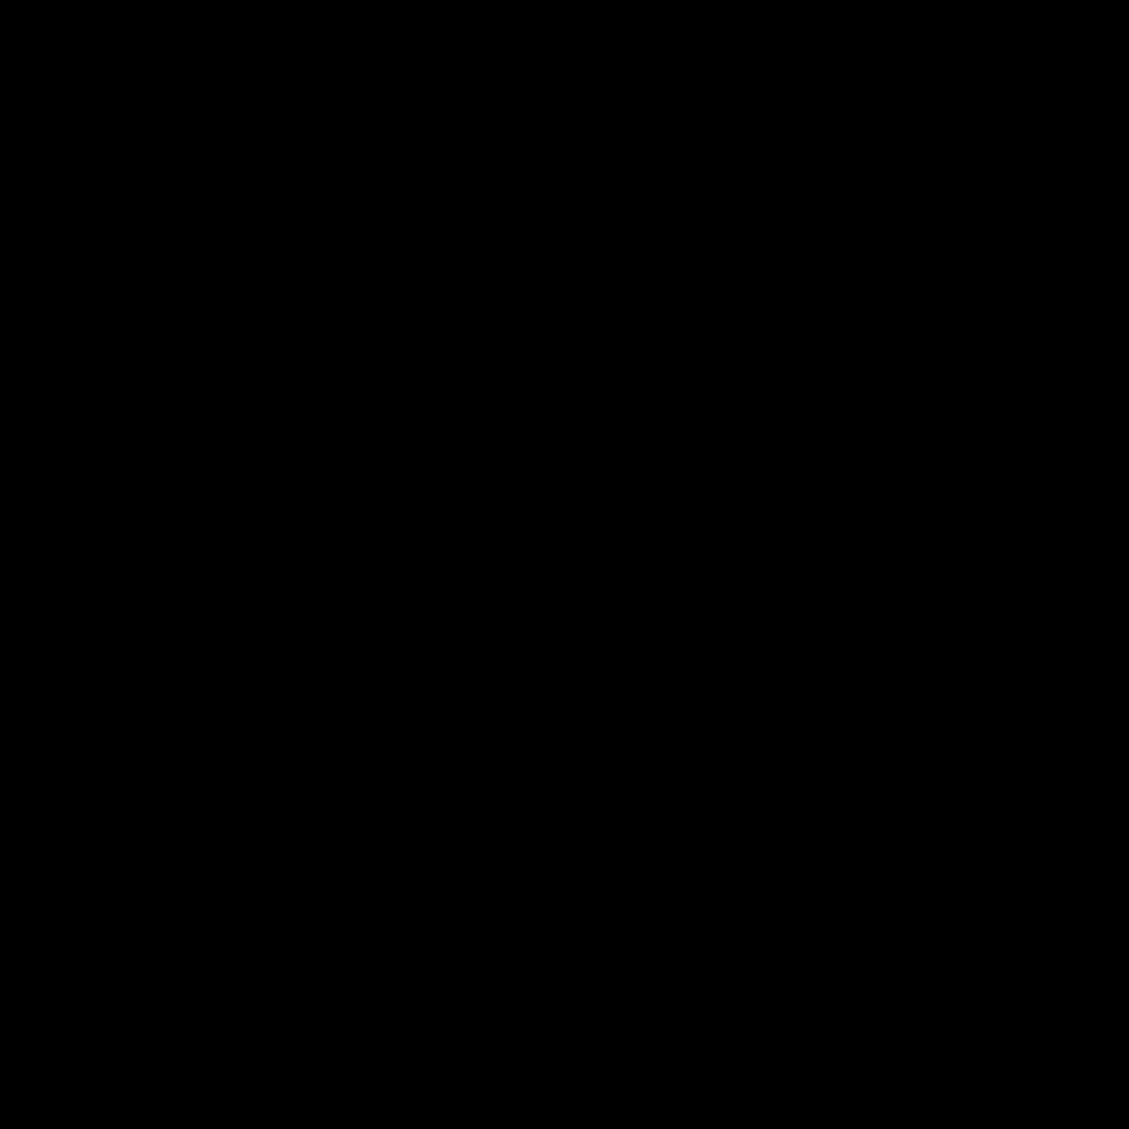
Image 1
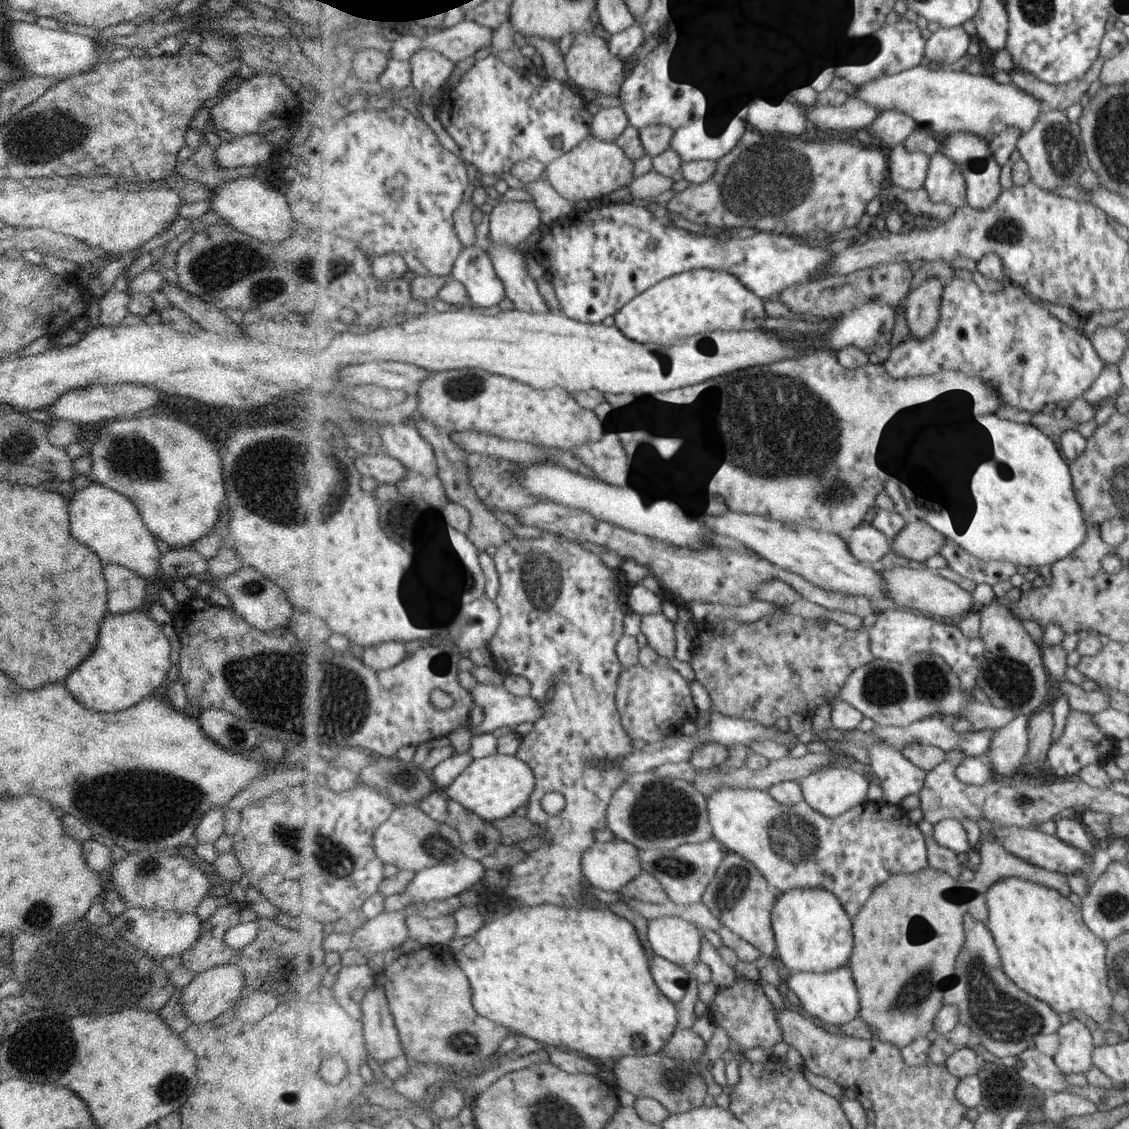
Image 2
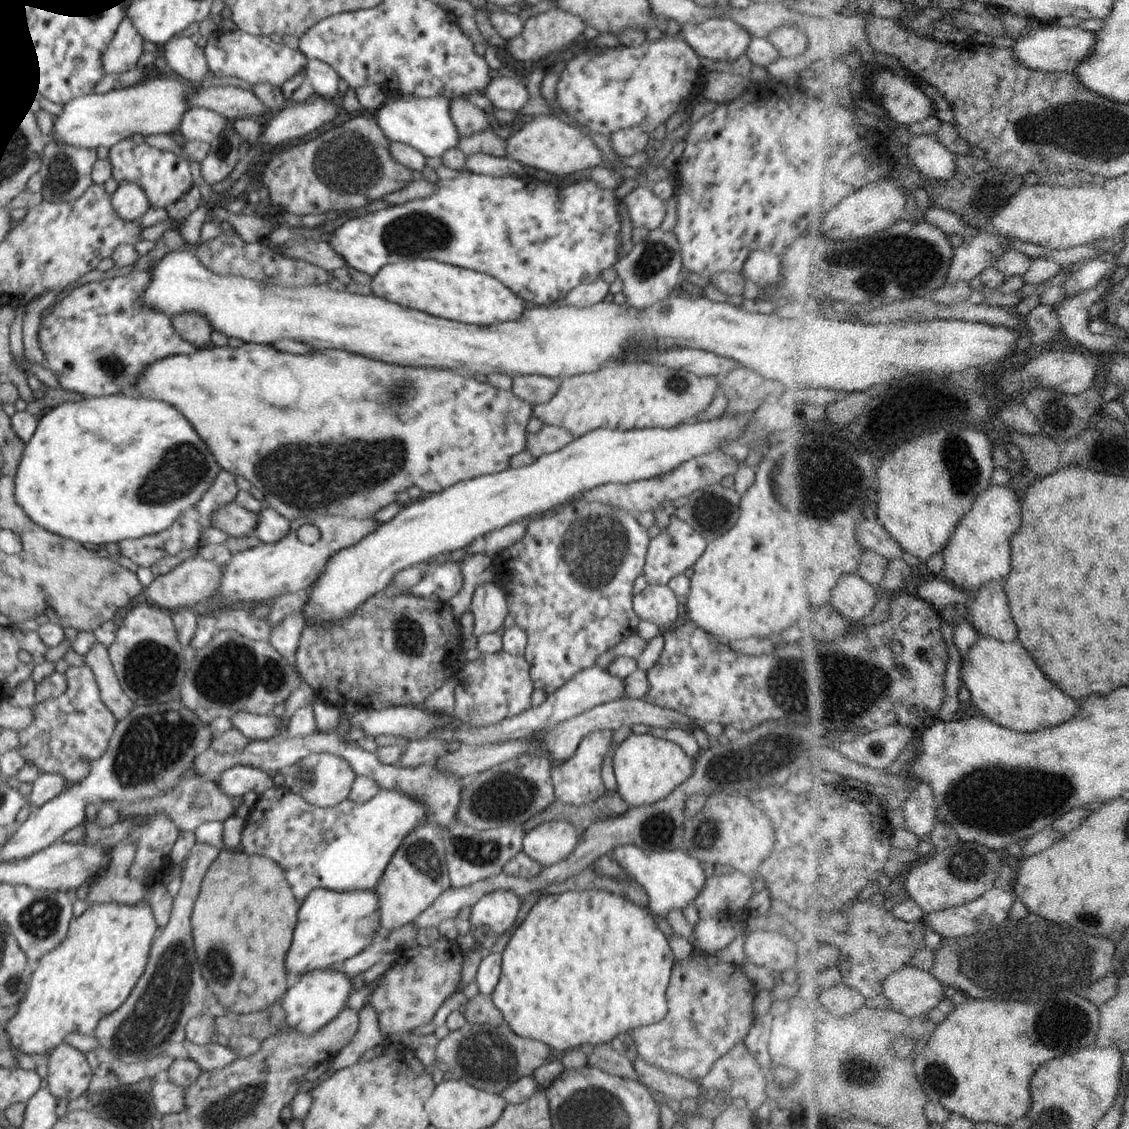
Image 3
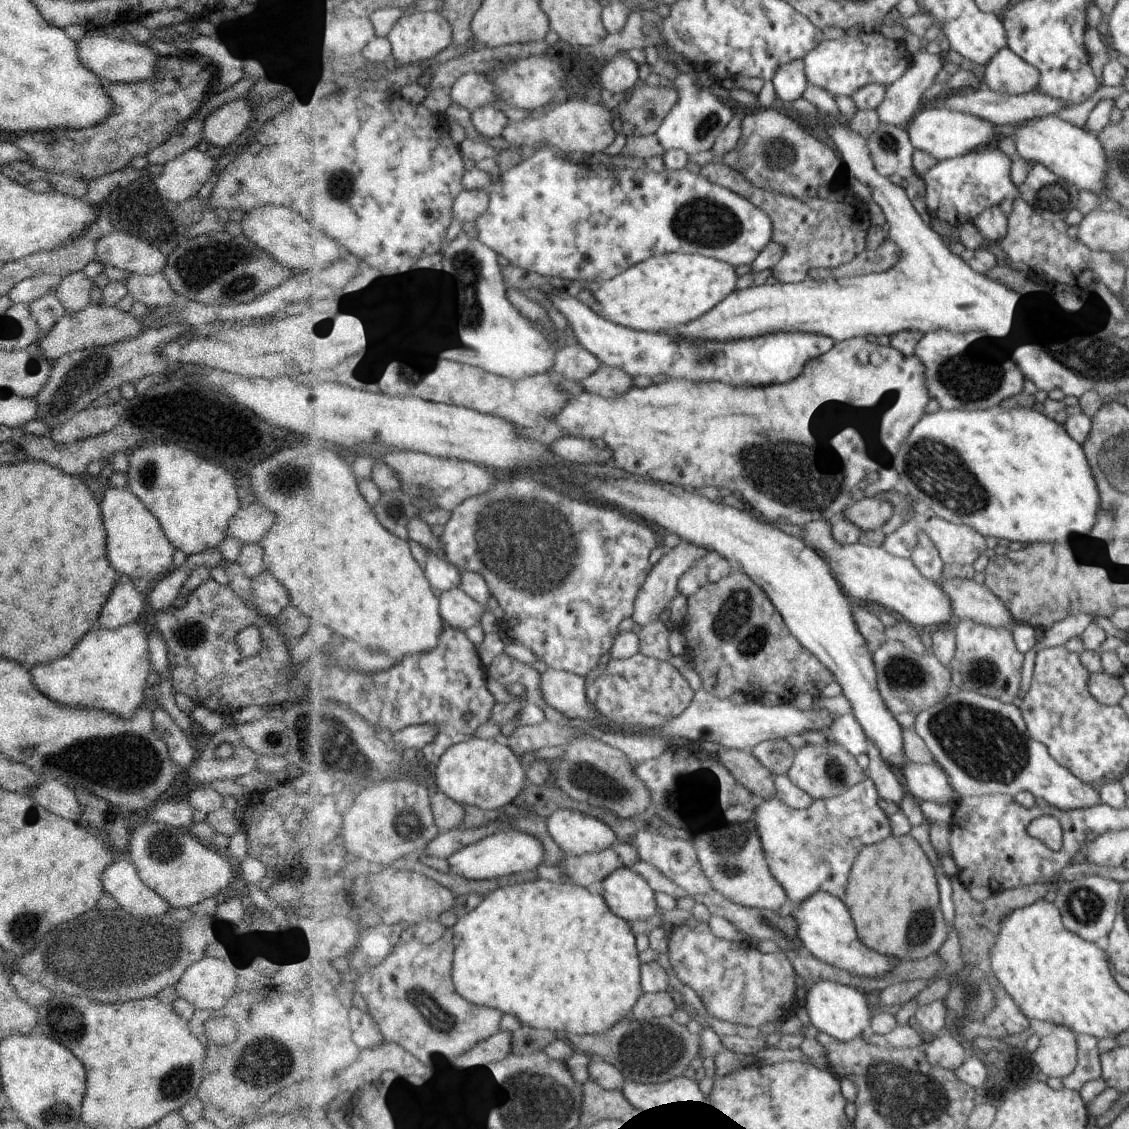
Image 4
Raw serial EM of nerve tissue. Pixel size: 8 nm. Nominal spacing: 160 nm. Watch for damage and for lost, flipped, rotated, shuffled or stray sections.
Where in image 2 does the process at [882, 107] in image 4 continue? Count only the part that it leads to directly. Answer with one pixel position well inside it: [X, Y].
[944, 48]

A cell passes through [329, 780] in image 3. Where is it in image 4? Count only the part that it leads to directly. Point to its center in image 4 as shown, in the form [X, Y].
[823, 773]

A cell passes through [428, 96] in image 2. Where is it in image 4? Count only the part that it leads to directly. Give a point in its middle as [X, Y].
[417, 37]

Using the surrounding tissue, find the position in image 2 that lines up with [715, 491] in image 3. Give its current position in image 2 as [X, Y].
[397, 496]

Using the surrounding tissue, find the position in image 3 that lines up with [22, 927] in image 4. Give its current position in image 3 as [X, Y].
[1103, 934]

